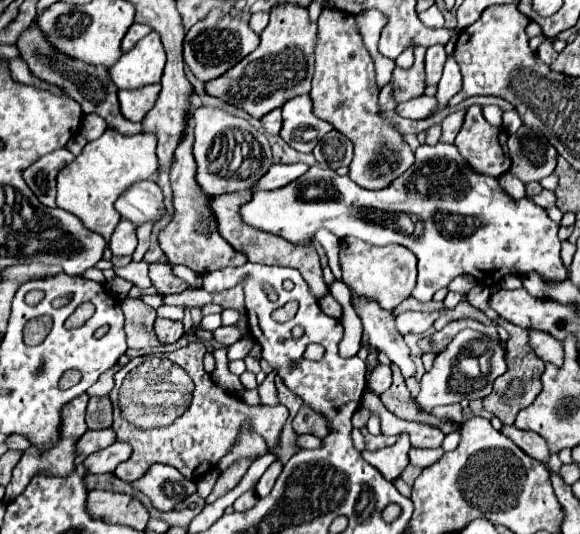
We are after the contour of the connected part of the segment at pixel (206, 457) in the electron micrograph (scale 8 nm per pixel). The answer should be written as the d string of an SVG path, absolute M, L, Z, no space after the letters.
M201 341L187 343L185 347L173 351L173 361L177 365L181 365L191 375L191 379L195 383L195 391L193 391L193 401L191 401L189 409L179 419L175 419L169 427L139 429L133 423L121 419L121 413L119 413L119 407L117 407L117 393L119 393L119 387L121 387L121 381L125 379L125 375L141 363L141 357L131 359L123 369L119 369L115 373L115 387L109 393L109 399L113 403L113 425L111 425L111 429L115 431L119 441L125 441L133 447L133 455L125 463L119 463L117 469L115 469L115 475L119 479L131 483L131 481L139 479L153 463L165 463L165 465L171 465L171 467L177 467L187 479L197 481L207 471L211 471L221 457L225 457L233 449L233 443L237 443L237 439L241 435L243 423L249 423L249 431L259 433L271 449L279 447L279 437L281 437L283 425L289 417L287 407L283 407L283 405L249 407L235 393L227 395L227 391L219 389L217 383L213 383L211 375L203 369L203 355L205 355L205 345Z

